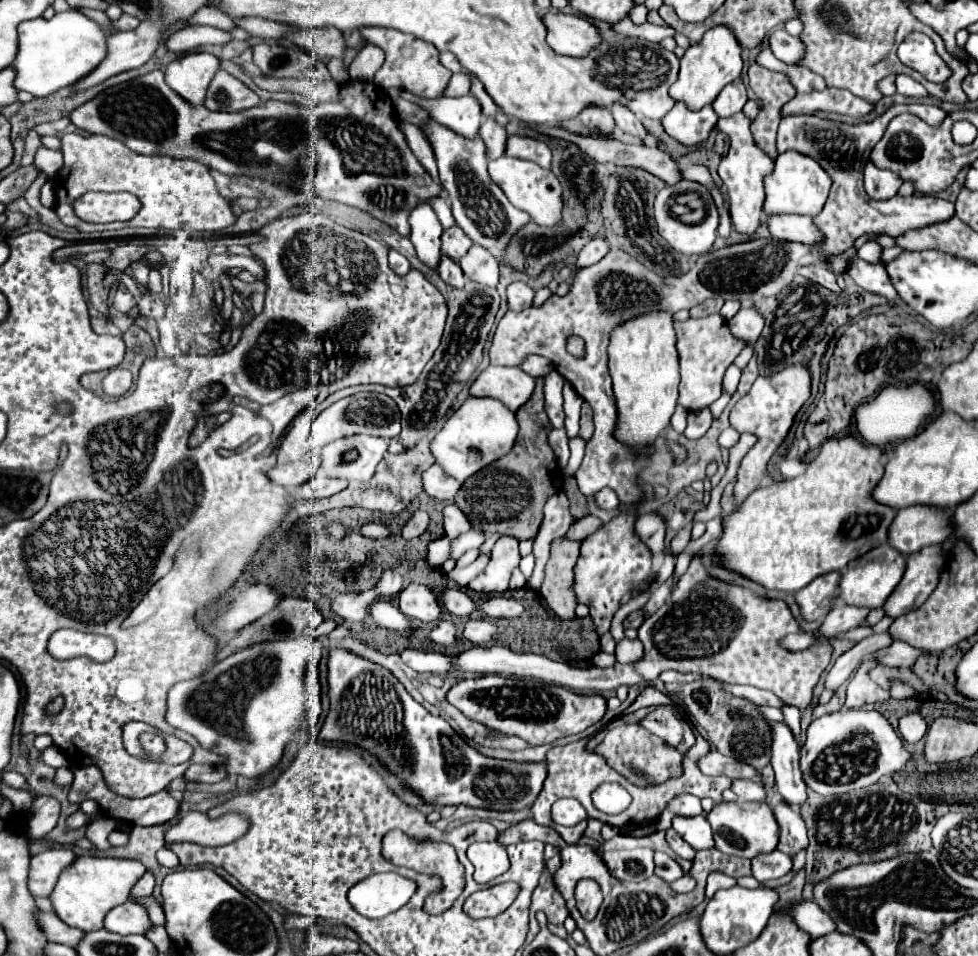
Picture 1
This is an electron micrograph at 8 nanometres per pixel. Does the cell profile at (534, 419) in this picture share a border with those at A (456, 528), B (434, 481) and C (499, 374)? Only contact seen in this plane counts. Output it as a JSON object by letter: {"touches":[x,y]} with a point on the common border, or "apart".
{"A":{"touches":[463,514]},"B":{"touches":[457,493]},"C":{"touches":[530,396]}}

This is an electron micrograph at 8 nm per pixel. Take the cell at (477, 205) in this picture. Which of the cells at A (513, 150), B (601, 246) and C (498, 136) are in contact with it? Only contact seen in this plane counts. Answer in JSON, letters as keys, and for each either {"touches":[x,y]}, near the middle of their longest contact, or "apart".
{"A":"apart","B":"apart","C":{"touches":[484,147]}}

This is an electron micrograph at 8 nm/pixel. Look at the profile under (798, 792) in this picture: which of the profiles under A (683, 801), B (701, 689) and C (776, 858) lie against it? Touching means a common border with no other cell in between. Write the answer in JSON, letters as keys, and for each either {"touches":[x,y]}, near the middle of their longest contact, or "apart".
{"A":"apart","B":{"touches":[770,740]},"C":"apart"}

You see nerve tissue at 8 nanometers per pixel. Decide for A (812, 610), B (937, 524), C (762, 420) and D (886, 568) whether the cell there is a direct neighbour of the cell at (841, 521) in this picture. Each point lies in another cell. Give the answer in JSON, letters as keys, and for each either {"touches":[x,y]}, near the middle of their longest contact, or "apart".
{"A":{"touches":[816,578]},"B":{"touches":[889,527]},"C":{"touches":[760,483]},"D":{"touches":[862,554]}}

